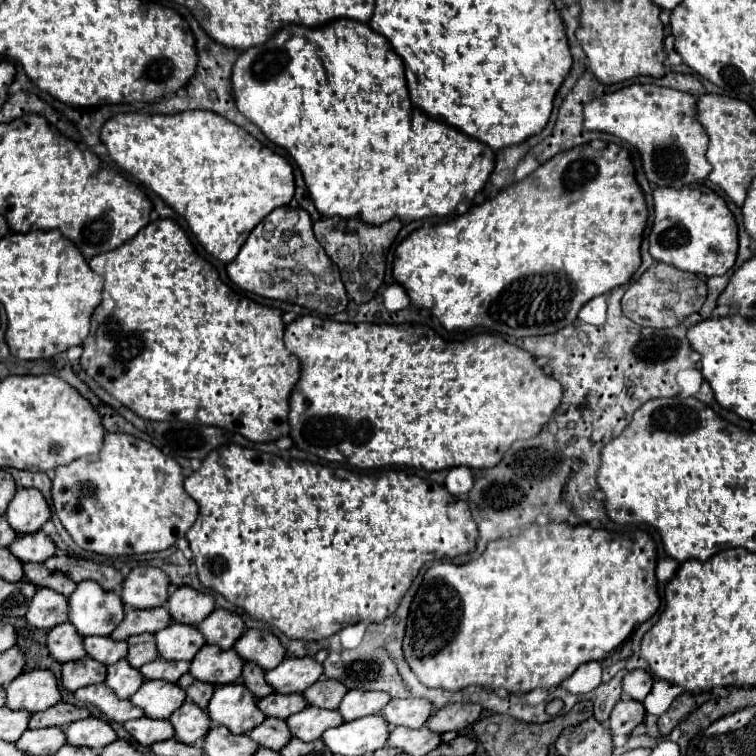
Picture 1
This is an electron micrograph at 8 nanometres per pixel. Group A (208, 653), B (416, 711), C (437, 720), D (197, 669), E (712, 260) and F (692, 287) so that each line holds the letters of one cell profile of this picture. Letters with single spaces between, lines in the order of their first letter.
A D
B
C
E
F

